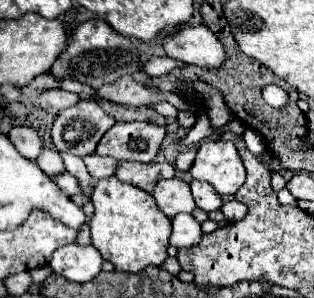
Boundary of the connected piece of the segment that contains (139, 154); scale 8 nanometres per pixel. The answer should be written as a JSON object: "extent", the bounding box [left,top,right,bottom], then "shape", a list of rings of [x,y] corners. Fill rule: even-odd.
{"extent":[98,122,166,162],"shape":[[[116,122],[98,142],[98,156],[112,156],[116,160],[136,160],[136,162],[152,162],[160,150],[160,144],[166,136],[162,126],[150,122]]]}

